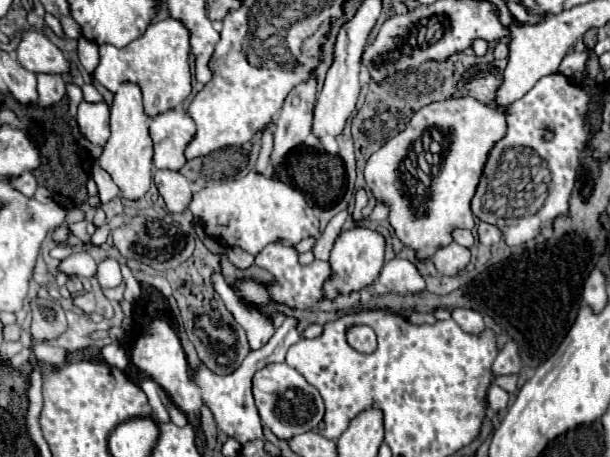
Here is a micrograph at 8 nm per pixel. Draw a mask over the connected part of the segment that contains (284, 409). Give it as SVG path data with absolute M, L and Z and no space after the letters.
M271 363L255 373L253 377L253 397L259 409L261 421L279 437L289 441L293 435L301 435L317 429L323 419L325 405L319 391L305 381L293 367L287 363Z

